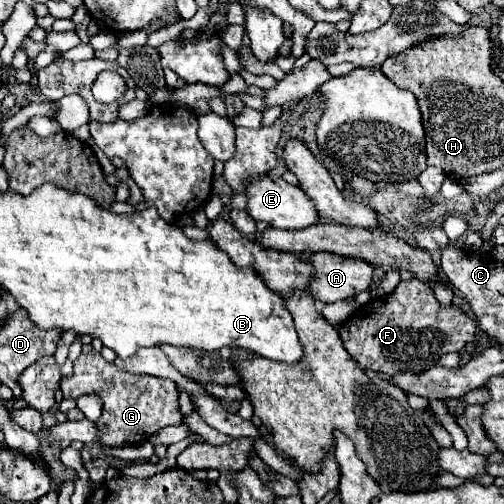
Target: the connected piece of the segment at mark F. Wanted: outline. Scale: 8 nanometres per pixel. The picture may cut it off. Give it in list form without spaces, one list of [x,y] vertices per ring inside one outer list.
[[[408,279],[400,281],[386,297],[362,305],[338,327],[338,333],[346,351],[362,369],[394,377],[412,369],[426,371],[434,367],[444,353],[460,351],[468,341],[476,339],[476,323],[454,305],[442,307],[428,283]]]

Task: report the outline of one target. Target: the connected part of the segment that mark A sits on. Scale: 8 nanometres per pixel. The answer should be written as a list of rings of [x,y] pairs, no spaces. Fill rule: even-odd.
[[[312,253],[308,261],[314,267],[308,289],[322,303],[336,303],[366,291],[374,273],[374,267],[366,261],[334,253]]]

